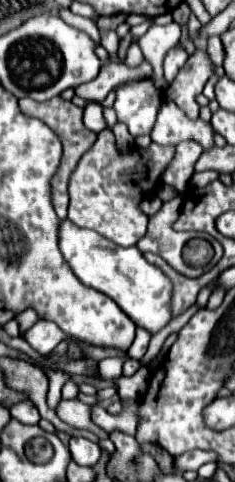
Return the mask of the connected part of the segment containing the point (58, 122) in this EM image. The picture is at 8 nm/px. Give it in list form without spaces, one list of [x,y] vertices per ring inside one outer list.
[[[59,96],[57,98],[51,98],[47,102],[35,102],[31,98],[21,98],[19,100],[19,108],[25,116],[33,116],[33,118],[39,118],[41,122],[45,122],[63,142],[63,160],[61,160],[61,166],[57,170],[57,174],[53,176],[53,206],[55,206],[55,212],[59,214],[59,218],[65,218],[65,202],[69,202],[69,178],[73,174],[73,170],[77,168],[77,162],[81,160],[81,156],[93,146],[93,142],[97,140],[97,134],[87,130],[83,126],[83,110],[77,108],[73,102],[65,102],[61,100]]]

